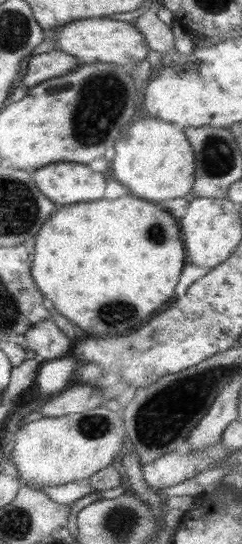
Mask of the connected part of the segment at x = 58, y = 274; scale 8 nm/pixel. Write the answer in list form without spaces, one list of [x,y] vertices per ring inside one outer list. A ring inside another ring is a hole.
[[[136,196],[101,199],[61,206],[47,218],[37,234],[31,274],[39,290],[53,300],[55,308],[89,334],[121,336],[139,328],[171,300],[186,262],[177,214]]]

